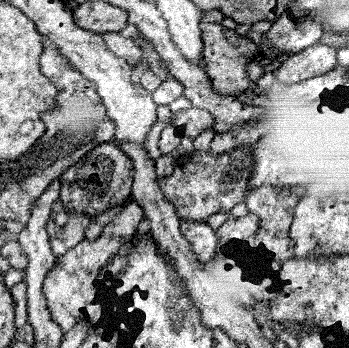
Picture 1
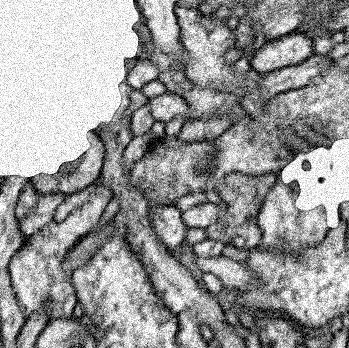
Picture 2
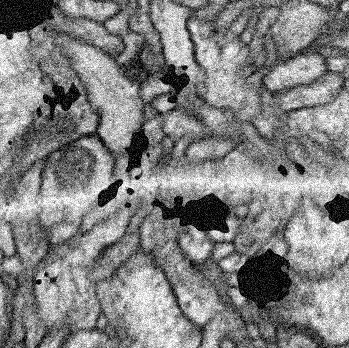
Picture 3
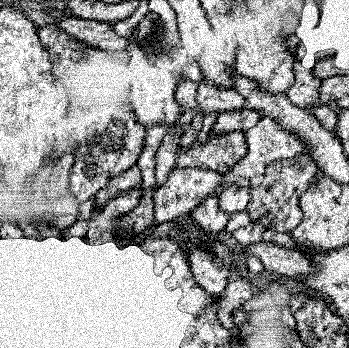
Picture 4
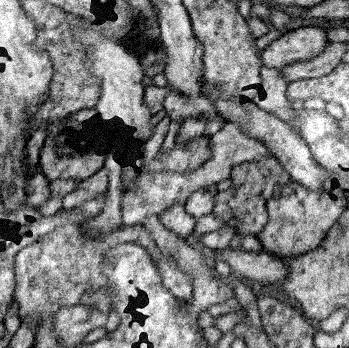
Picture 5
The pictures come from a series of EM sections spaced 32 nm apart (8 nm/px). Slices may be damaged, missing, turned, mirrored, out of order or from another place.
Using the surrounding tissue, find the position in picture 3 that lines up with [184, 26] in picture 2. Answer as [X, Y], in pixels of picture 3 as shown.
[196, 42]

